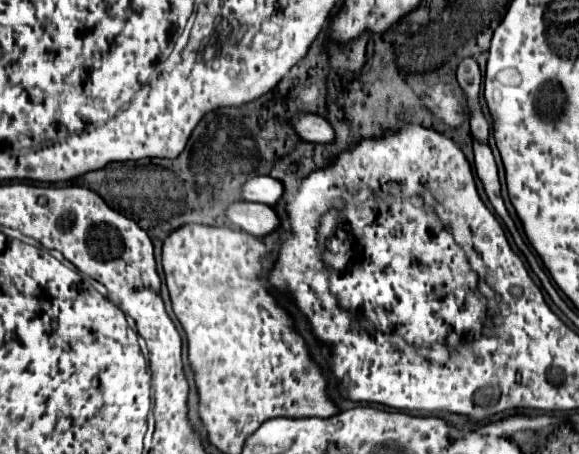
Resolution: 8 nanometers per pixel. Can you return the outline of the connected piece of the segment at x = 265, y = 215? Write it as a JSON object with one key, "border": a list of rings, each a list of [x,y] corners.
{"border":[[[237,202],[231,204],[227,210],[229,220],[239,226],[241,230],[249,232],[255,238],[265,238],[279,228],[279,218],[275,210],[267,204],[257,202]]]}

